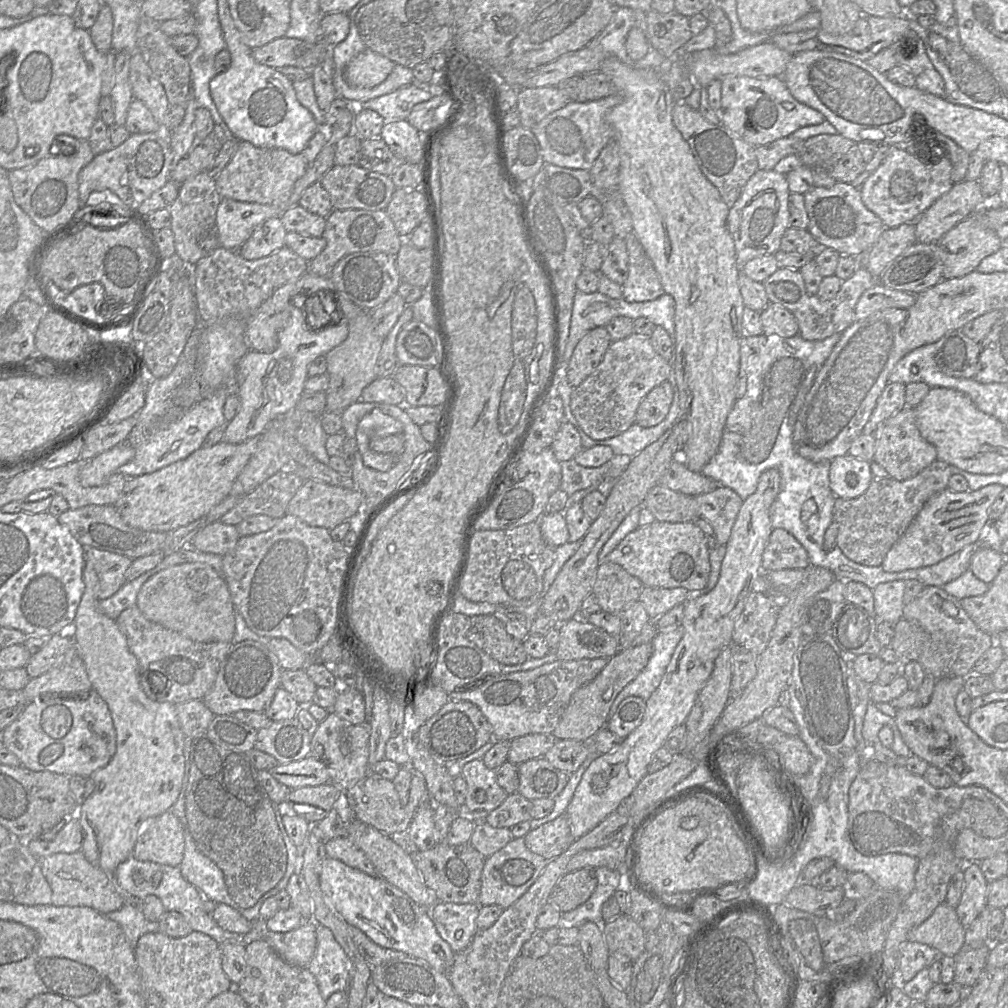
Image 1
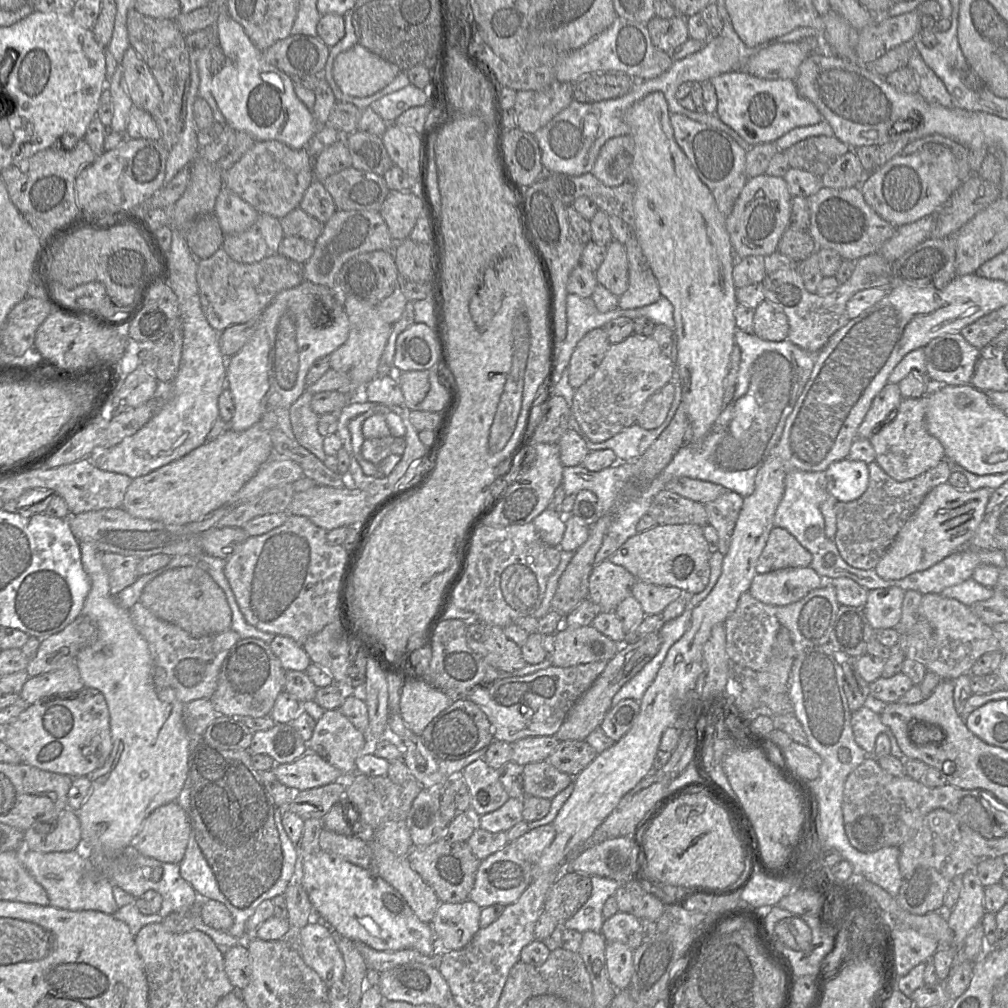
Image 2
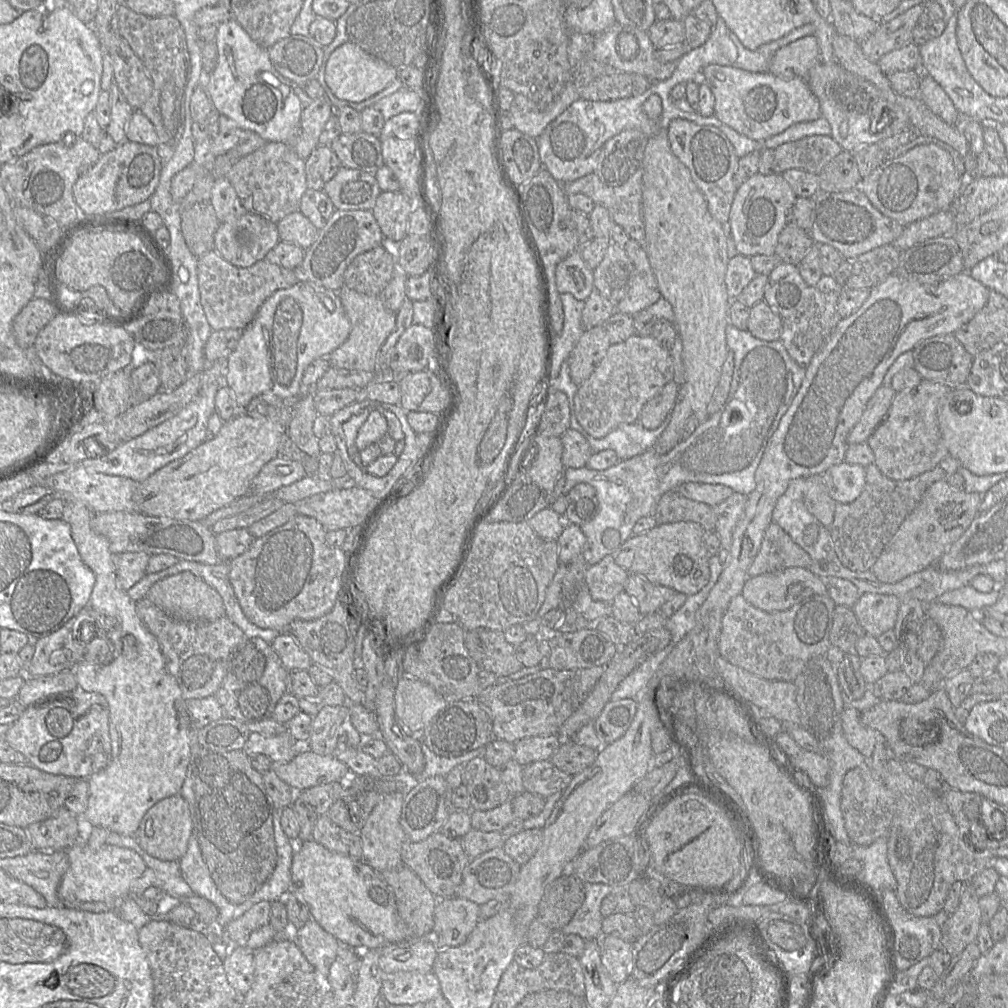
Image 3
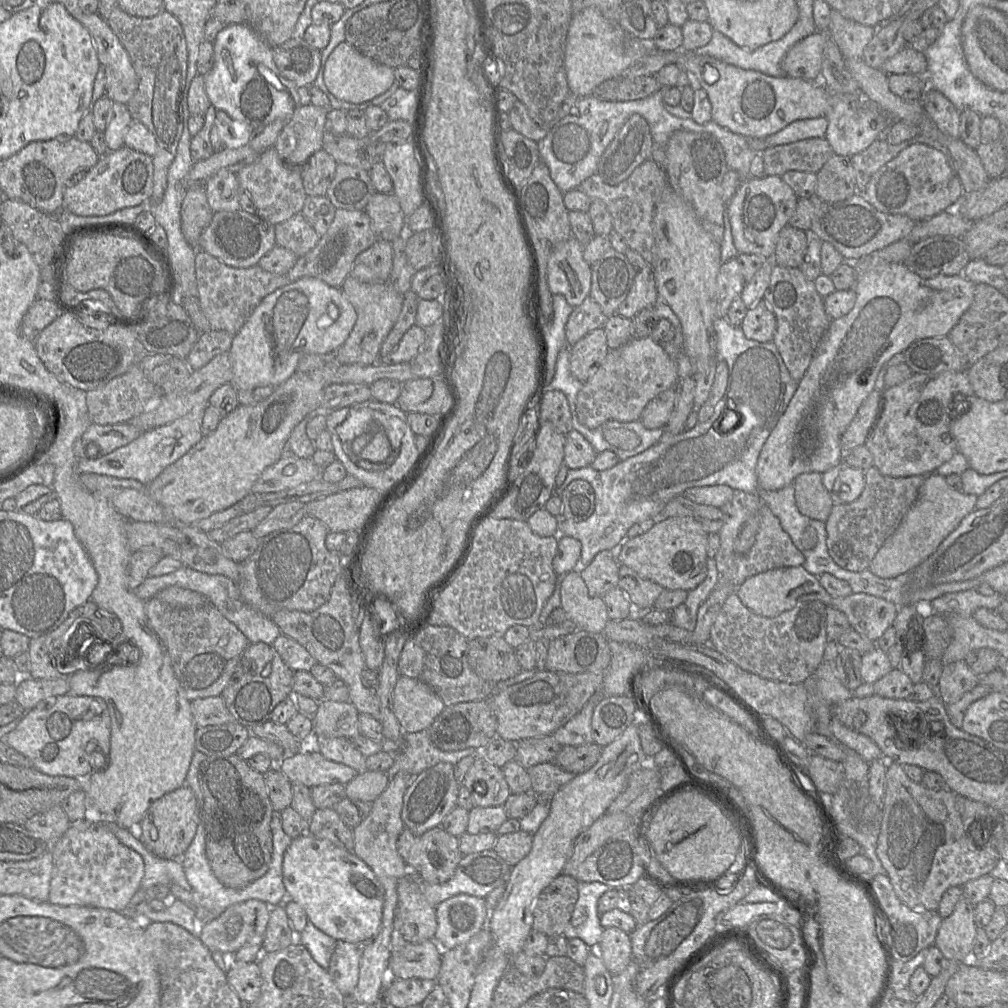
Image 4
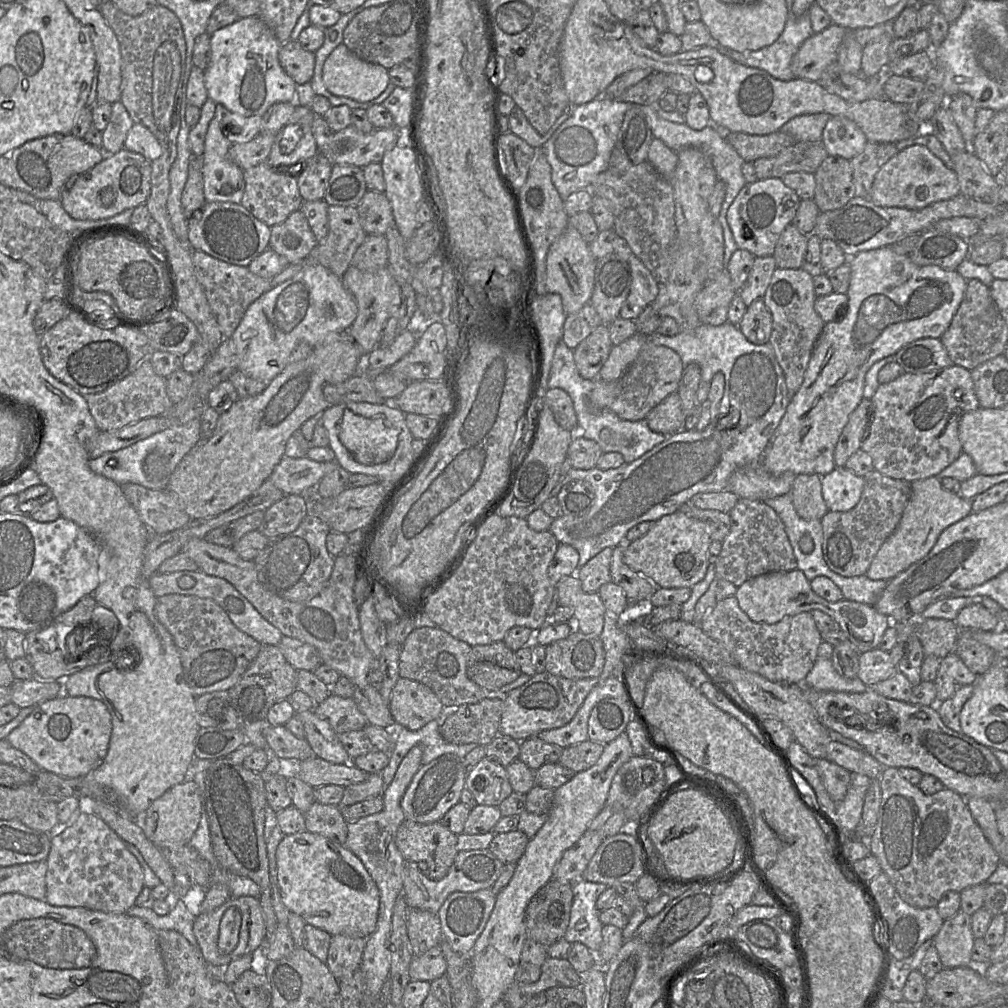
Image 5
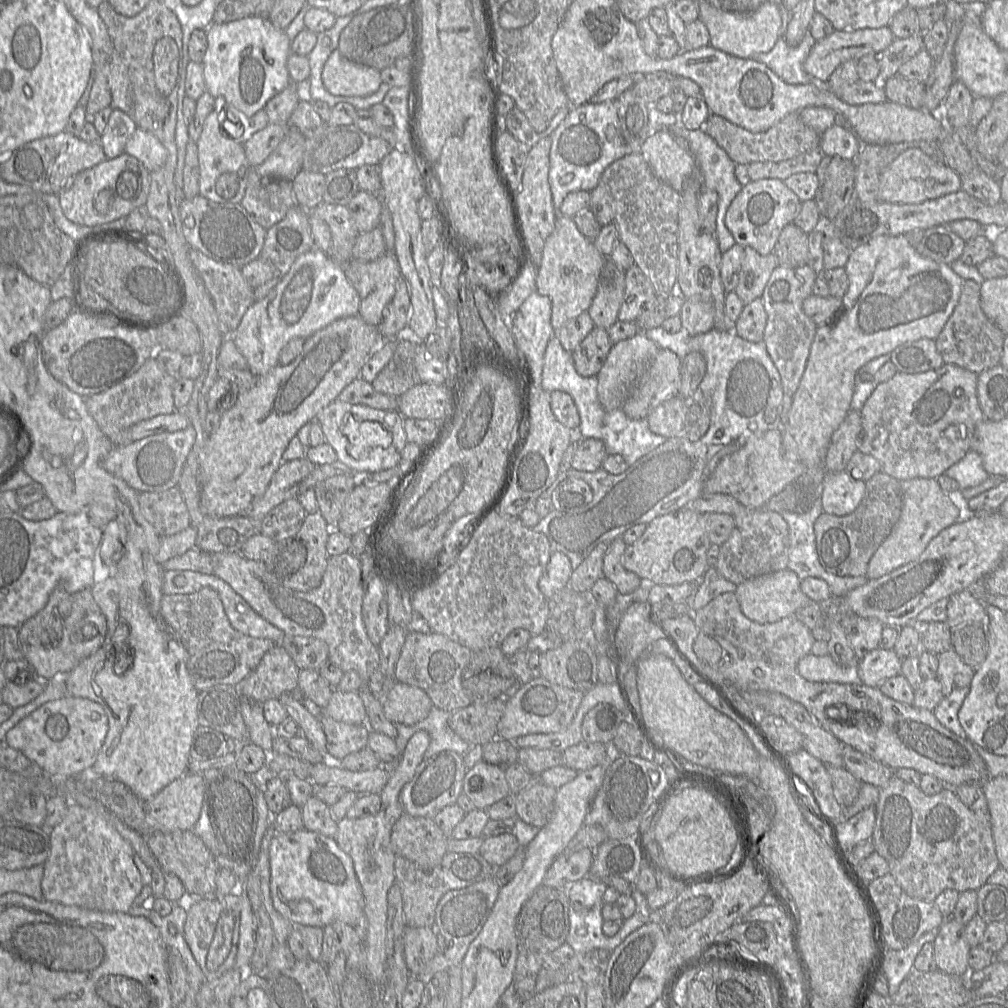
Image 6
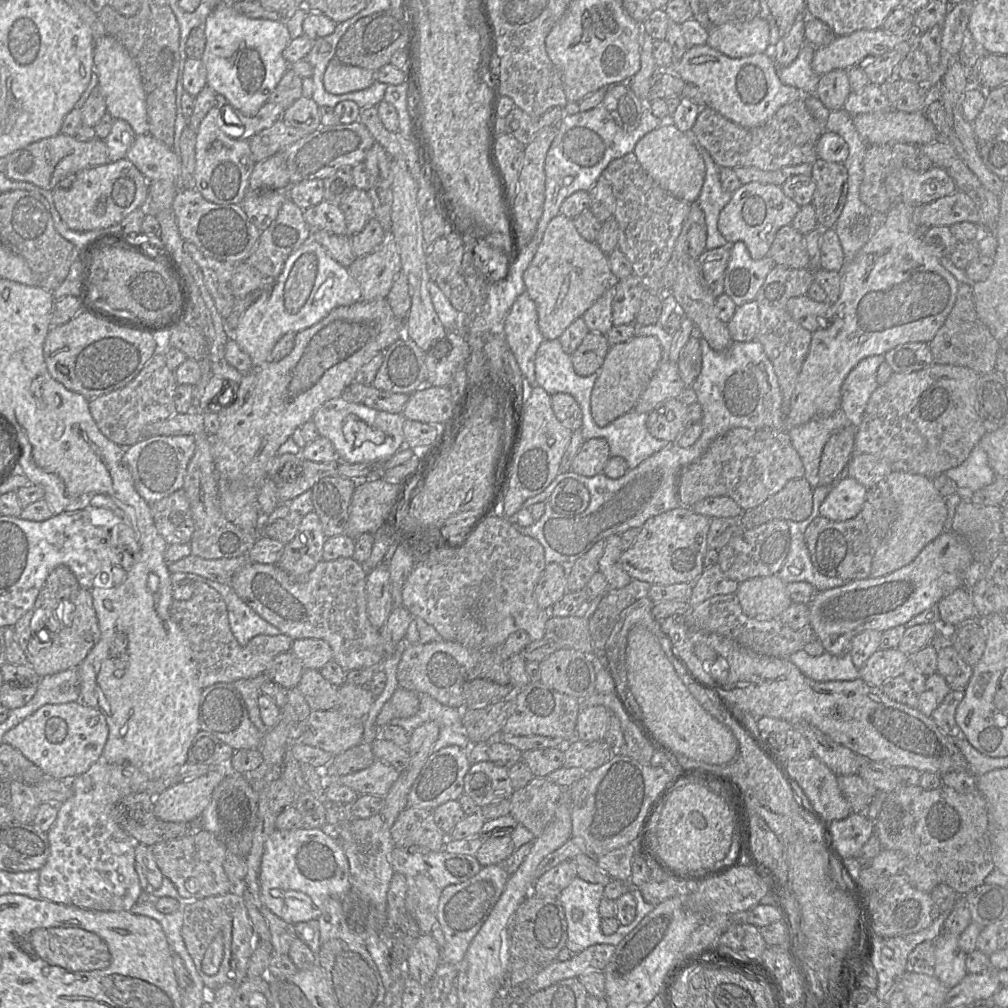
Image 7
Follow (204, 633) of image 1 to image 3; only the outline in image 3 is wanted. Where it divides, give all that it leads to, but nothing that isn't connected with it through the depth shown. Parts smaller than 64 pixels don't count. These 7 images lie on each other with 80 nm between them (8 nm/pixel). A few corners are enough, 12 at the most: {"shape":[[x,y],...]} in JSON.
{"shape":[[188,571],[145,598],[181,621],[225,616],[218,592]]}

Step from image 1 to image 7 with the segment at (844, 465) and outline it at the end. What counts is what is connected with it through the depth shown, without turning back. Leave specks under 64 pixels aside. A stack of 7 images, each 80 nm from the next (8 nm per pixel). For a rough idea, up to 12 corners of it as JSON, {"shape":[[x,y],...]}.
{"shape":[[839,477],[819,516],[846,521],[862,509],[867,488]]}

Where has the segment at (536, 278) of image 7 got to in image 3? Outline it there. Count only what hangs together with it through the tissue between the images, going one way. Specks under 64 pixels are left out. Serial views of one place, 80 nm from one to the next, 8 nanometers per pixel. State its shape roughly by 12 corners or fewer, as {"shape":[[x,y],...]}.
{"shape":[[580,250],[557,265],[560,294],[585,301],[593,270]]}

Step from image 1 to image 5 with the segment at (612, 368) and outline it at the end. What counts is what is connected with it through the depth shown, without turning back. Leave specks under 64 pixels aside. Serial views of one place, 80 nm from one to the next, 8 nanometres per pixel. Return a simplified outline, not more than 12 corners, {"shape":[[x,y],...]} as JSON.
{"shape":[[647,338],[618,379],[591,379],[592,411],[645,419],[684,367]]}

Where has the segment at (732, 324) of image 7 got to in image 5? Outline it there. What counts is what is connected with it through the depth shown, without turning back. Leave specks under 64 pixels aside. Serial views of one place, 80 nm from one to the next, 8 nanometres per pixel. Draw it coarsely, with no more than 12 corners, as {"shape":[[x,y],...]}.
{"shape":[[763,299],[747,306],[737,326],[749,342],[768,343],[772,315]]}

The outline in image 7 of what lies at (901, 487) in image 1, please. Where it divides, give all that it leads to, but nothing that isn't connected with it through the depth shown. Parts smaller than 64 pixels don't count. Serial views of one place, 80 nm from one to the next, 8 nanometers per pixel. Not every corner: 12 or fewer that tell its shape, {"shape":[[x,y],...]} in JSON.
{"shape":[[887,481],[846,521],[816,517],[804,538],[814,568],[869,578],[896,518]]}

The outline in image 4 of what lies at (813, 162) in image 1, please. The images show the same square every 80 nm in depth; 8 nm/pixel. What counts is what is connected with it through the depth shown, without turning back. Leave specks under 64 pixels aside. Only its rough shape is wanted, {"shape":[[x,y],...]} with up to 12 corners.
{"shape":[[823,138],[766,148],[765,176],[817,173],[834,154]]}

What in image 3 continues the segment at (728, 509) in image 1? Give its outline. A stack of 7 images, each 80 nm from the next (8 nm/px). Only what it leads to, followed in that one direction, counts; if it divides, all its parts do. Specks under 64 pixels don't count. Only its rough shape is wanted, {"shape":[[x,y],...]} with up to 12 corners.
{"shape":[[733,492],[712,507],[722,565],[733,531],[744,512],[746,495]]}

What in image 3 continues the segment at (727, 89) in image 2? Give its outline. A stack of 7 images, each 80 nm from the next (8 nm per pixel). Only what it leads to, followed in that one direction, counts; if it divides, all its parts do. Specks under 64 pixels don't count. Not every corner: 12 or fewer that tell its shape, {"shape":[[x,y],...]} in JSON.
{"shape":[[702,70],[714,116],[758,142],[822,116],[805,79]]}

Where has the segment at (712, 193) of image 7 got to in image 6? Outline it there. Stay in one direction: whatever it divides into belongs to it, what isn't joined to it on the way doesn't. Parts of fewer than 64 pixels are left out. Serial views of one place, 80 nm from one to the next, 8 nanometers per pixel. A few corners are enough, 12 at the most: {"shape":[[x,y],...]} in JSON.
{"shape":[[703,129],[669,131],[694,156],[702,190],[718,194],[715,238],[722,253],[736,242],[725,214],[742,189],[736,164]]}

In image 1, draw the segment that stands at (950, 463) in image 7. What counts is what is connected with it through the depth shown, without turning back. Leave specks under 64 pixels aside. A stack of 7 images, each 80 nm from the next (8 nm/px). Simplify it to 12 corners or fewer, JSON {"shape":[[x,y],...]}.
{"shape":[[906,406],[873,435],[873,461],[898,481],[937,460]]}

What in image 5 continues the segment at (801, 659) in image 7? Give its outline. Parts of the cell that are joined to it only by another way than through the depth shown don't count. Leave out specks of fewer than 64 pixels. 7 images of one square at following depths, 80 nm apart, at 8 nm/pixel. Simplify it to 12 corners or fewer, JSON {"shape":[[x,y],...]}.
{"shape":[[817,657],[804,683],[817,691],[863,693],[858,678]]}

